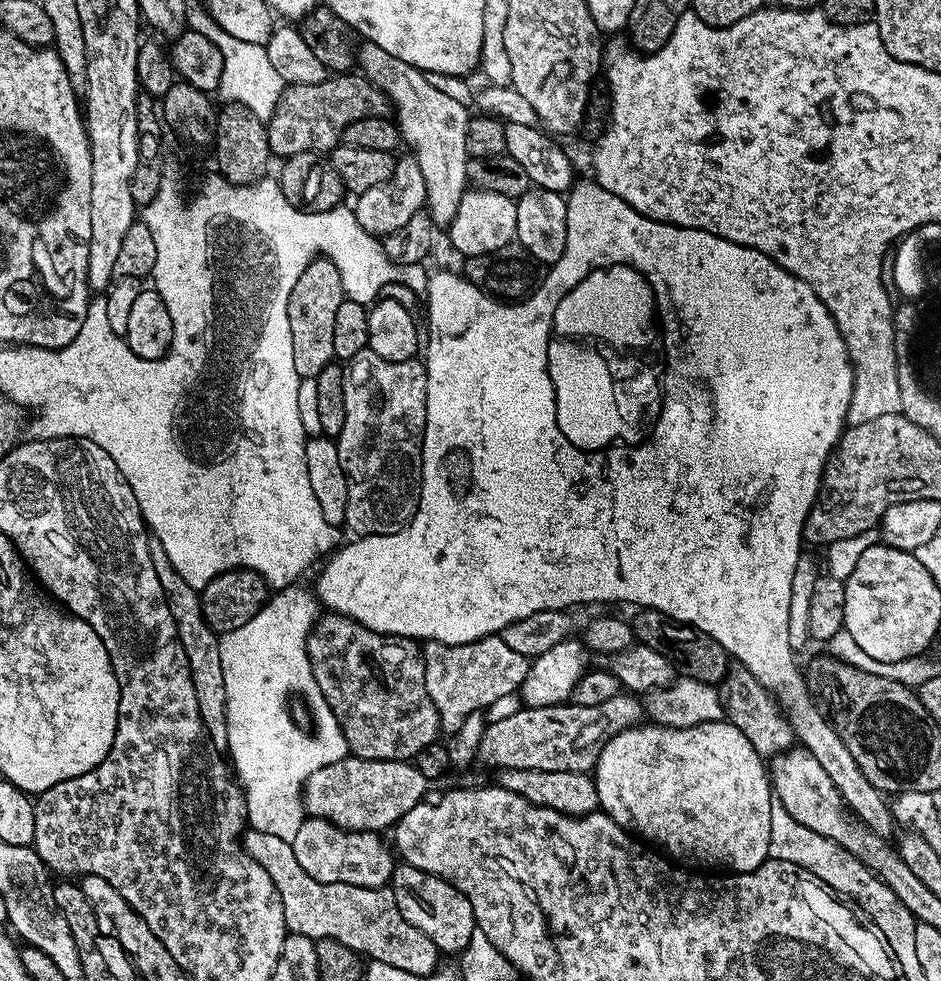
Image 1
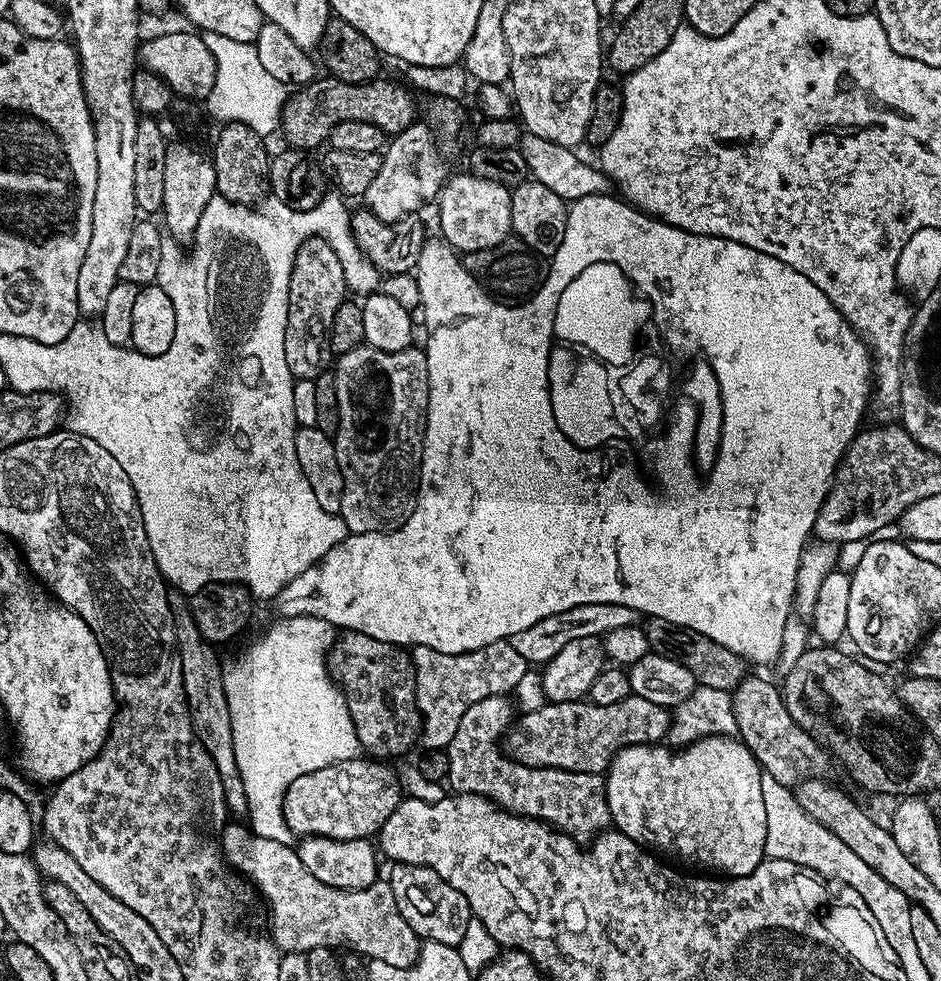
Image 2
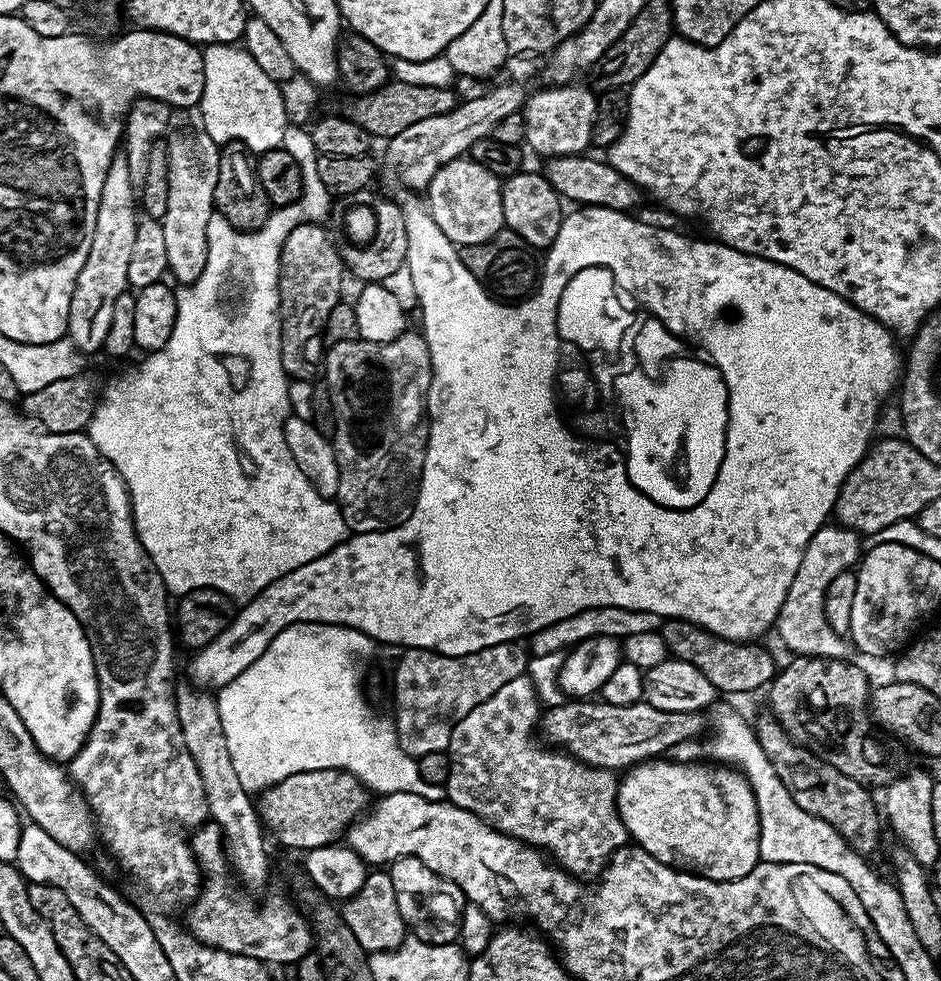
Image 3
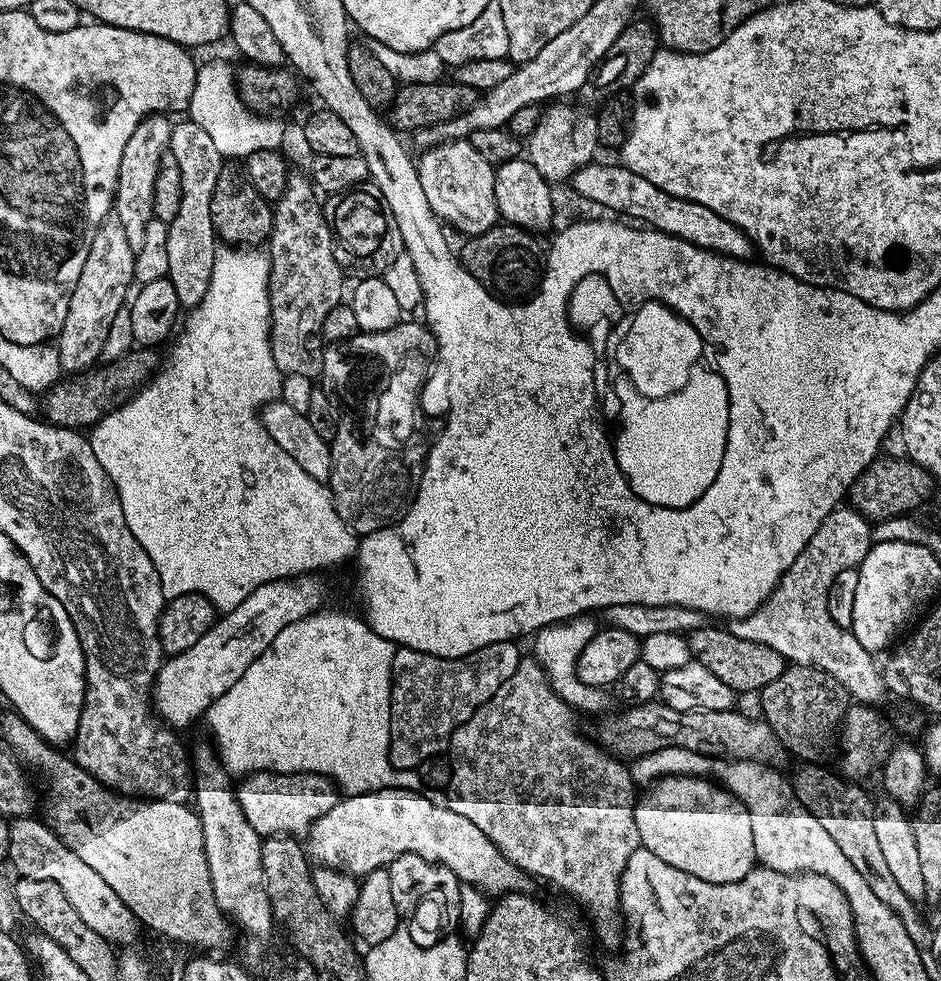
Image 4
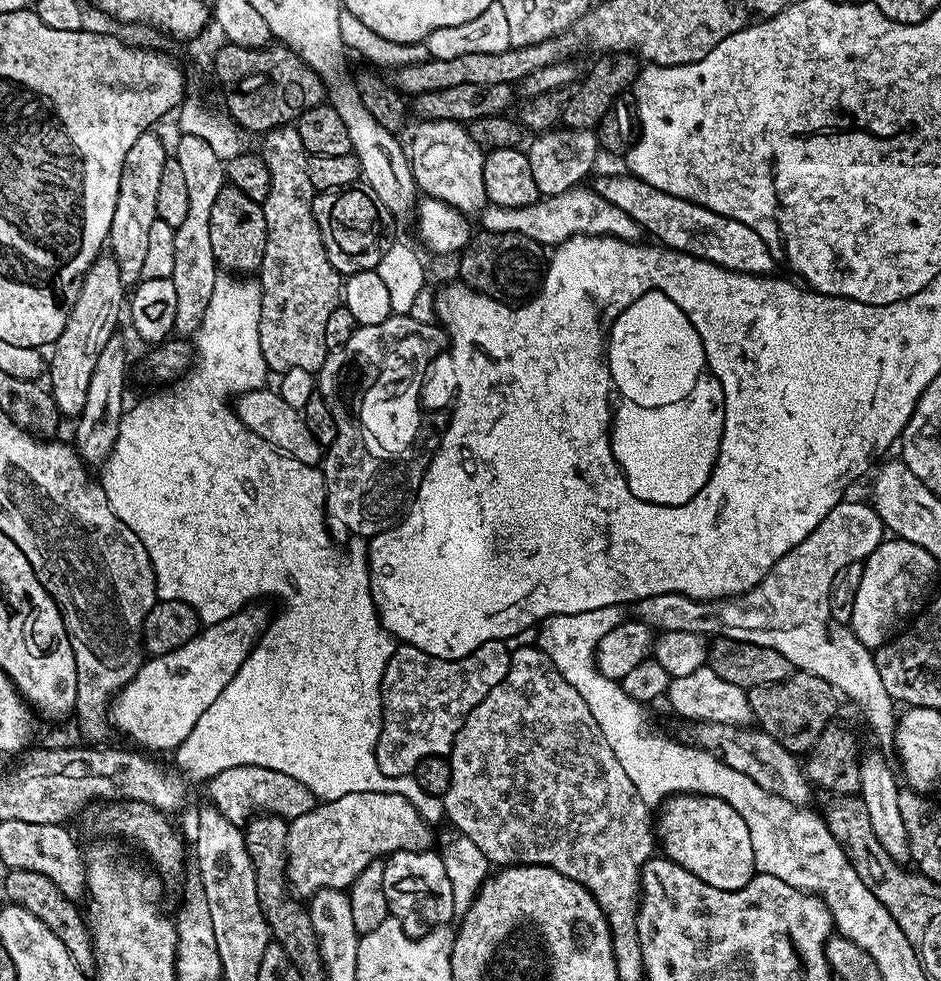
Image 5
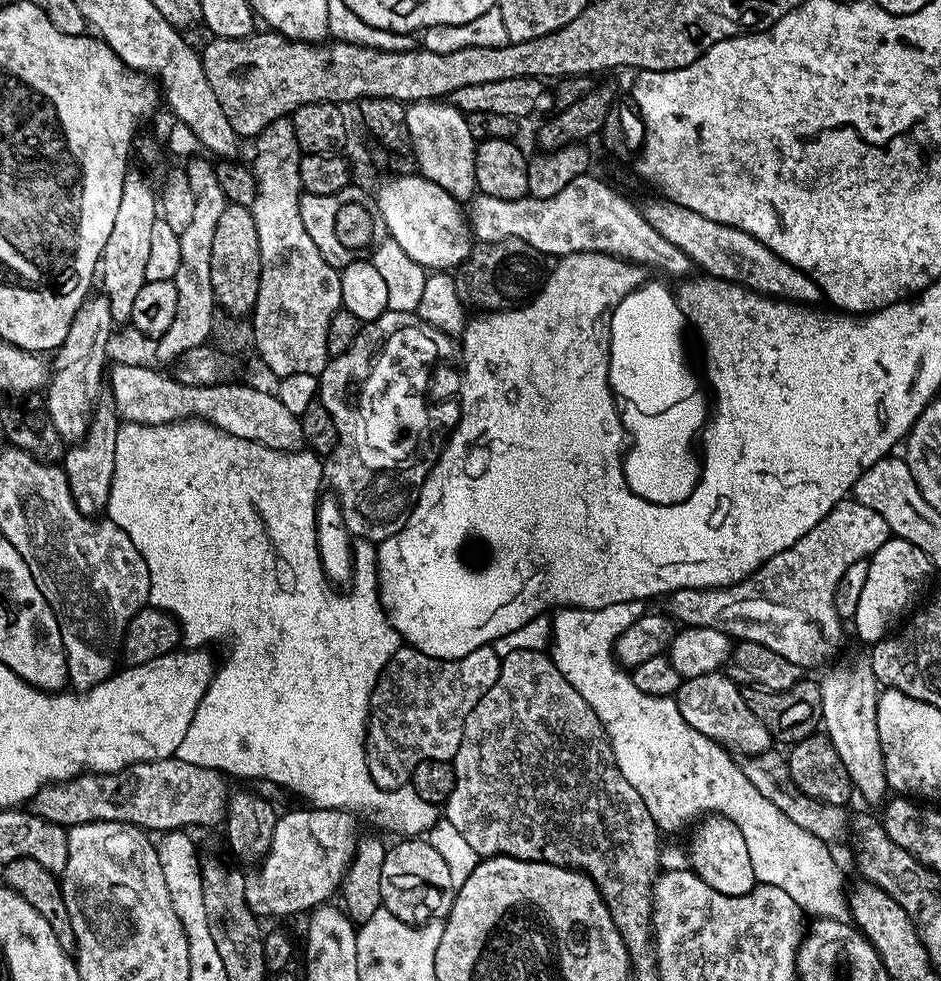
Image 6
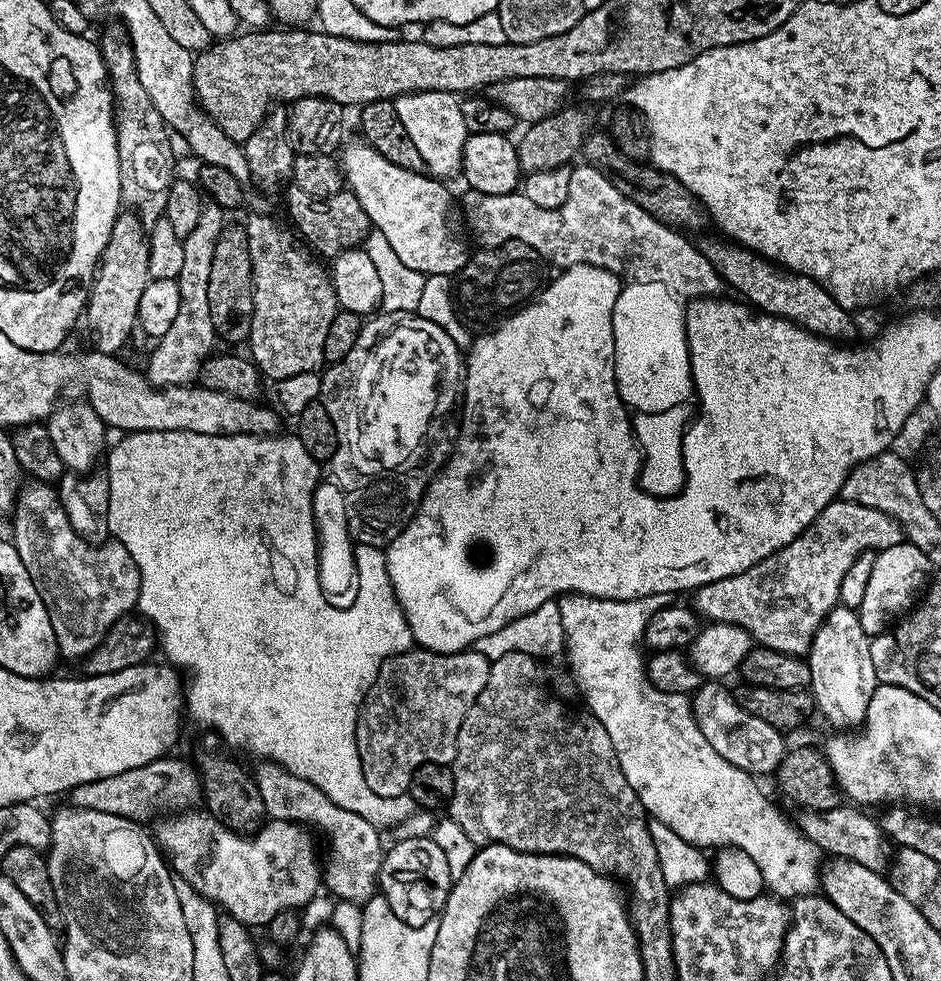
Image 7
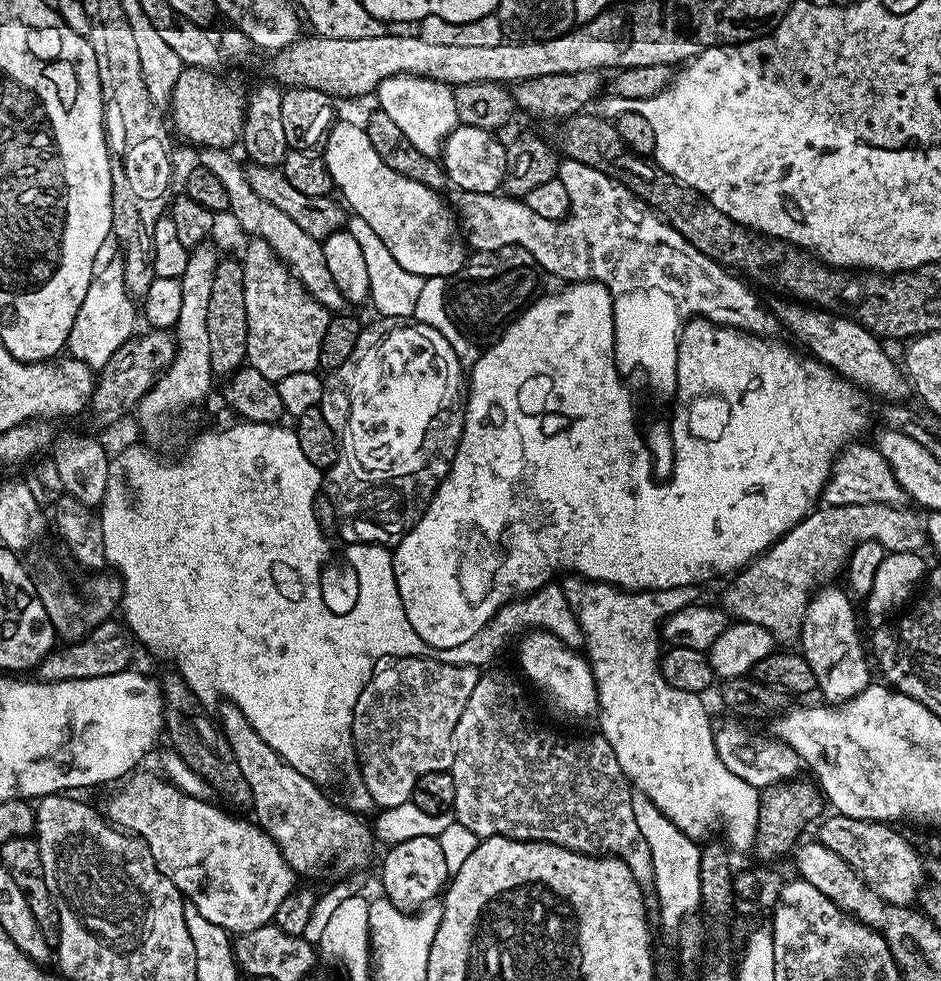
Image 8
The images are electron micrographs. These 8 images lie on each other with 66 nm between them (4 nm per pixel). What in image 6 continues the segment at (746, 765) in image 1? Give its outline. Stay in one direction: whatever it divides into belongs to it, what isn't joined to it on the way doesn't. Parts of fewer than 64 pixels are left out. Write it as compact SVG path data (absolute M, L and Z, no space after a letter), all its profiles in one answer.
M708 814L691 832L692 841L686 844L690 868L706 882L706 886L714 886L714 890L731 896L741 896L756 887L758 881L750 862L750 850L746 850L746 838L742 838L742 830L738 830L734 822L719 814Z

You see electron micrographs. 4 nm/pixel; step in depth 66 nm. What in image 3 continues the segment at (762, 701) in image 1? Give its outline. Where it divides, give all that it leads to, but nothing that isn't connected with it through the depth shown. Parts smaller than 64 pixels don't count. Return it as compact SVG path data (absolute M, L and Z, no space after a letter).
M765 714L760 721L755 721L754 731L756 741L760 743L762 750L766 750L766 758L770 758L778 778L782 778L782 786L790 790L794 802L798 802L798 806L802 806L806 814L822 818L822 822L834 826L834 830L842 834L842 838L847 840L854 851L865 858L871 857L871 852L876 848L876 839L880 836L880 822L882 826L877 801L875 804L868 793L871 791L854 778L842 774L842 770L838 770L821 756L815 756L809 748L797 744L775 716Z

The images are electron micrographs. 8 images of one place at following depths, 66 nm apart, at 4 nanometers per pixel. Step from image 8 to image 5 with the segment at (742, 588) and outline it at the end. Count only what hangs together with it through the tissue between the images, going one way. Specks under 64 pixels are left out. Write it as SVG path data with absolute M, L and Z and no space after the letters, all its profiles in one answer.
M845 498L840 501L818 526L814 526L812 533L790 554L786 554L772 567L762 578L758 588L751 588L739 598L727 600L699 600L690 598L686 594L654 594L645 600L637 600L634 604L635 619L650 626L657 633L669 632L670 630L683 630L690 634L698 634L705 638L724 637L730 640L742 642L754 642L758 646L770 646L782 654L792 663L797 672L814 674L822 678L826 684L832 685L837 693L849 696L866 715L872 719L872 728L882 743L891 745L894 740L897 721L892 720L892 707L894 701L890 694L886 694L886 686L882 686L882 678L878 674L878 666L873 649L862 646L858 638L853 634L851 627L839 624L830 614L830 590L834 582L840 577L840 573L846 570L846 566L858 564L868 559L875 548L885 539L886 529L871 503L859 504L853 498Z

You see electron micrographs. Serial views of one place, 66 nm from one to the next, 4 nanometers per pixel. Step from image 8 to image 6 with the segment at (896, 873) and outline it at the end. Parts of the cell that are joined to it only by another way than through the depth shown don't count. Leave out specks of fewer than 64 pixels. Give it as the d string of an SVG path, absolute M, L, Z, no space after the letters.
M776 750L763 752L758 758L748 758L743 761L742 767L746 778L754 782L754 786L762 794L762 798L770 798L786 818L802 826L804 830L810 830L812 834L825 842L840 840L848 832L848 808L839 804L823 804L820 800L810 798L796 785L794 778L788 769L787 759L779 756Z

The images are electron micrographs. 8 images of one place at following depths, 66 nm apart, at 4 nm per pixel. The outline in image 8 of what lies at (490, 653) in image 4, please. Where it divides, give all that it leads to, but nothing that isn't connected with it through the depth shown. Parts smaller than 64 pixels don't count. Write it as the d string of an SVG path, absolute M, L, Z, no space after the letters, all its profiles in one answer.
M427 655L402 656L381 663L374 671L372 671L372 677L366 682L362 694L358 694L358 702L354 706L354 718L352 719L352 747L354 749L354 760L357 760L357 762L360 763L360 776L364 779L362 788L368 792L373 805L380 810L402 806L403 803L411 801L414 786L418 782L418 778L422 778L422 774L449 771L454 762L454 758L456 757L454 730L458 726L458 718L462 718L462 710L466 710L466 702L470 702L470 694L474 694L474 686L478 686L481 673L470 666L447 664L438 658L432 658L432 660L428 659L429 657Z

